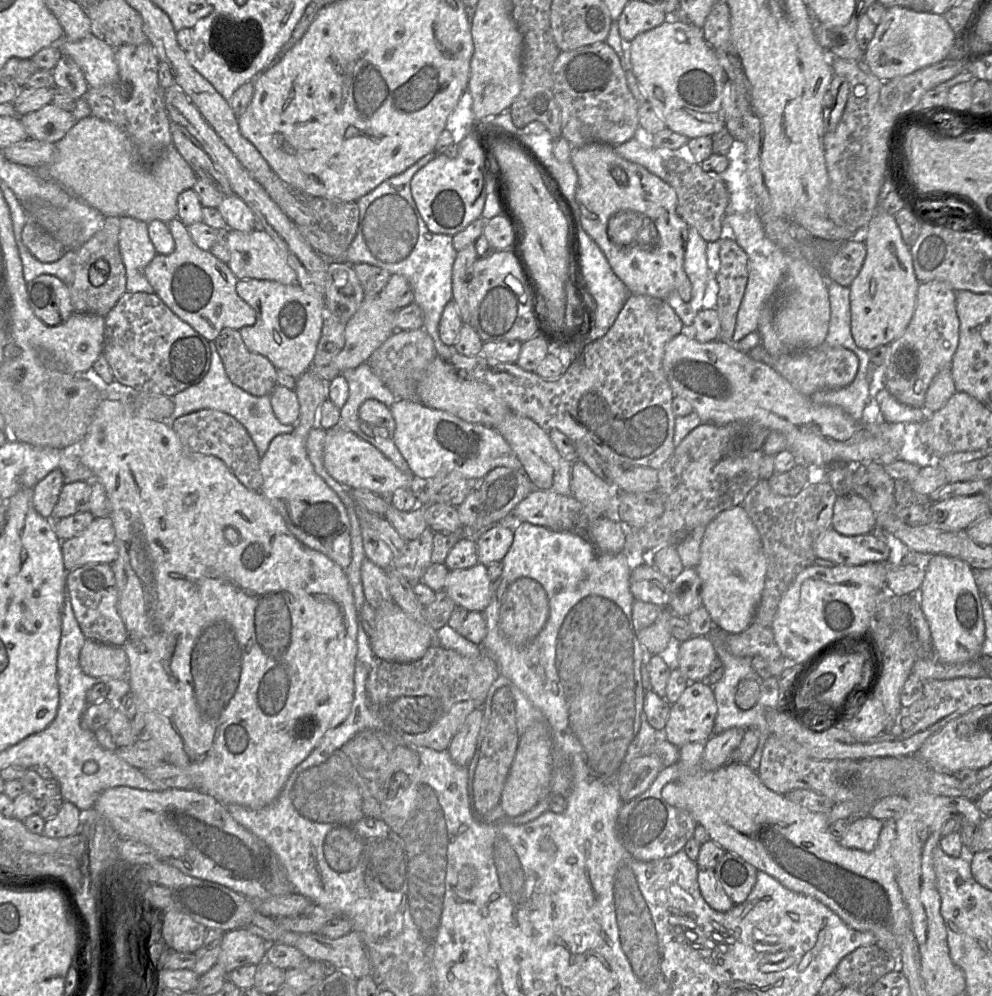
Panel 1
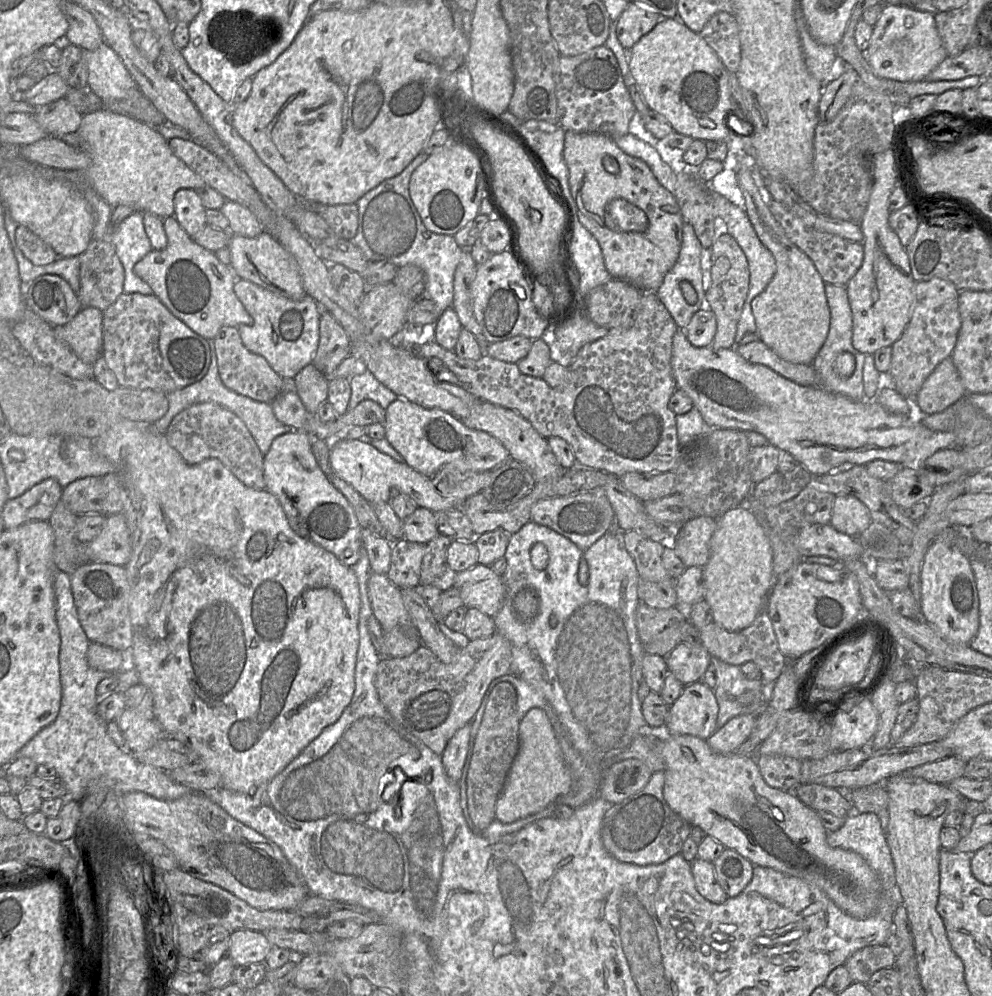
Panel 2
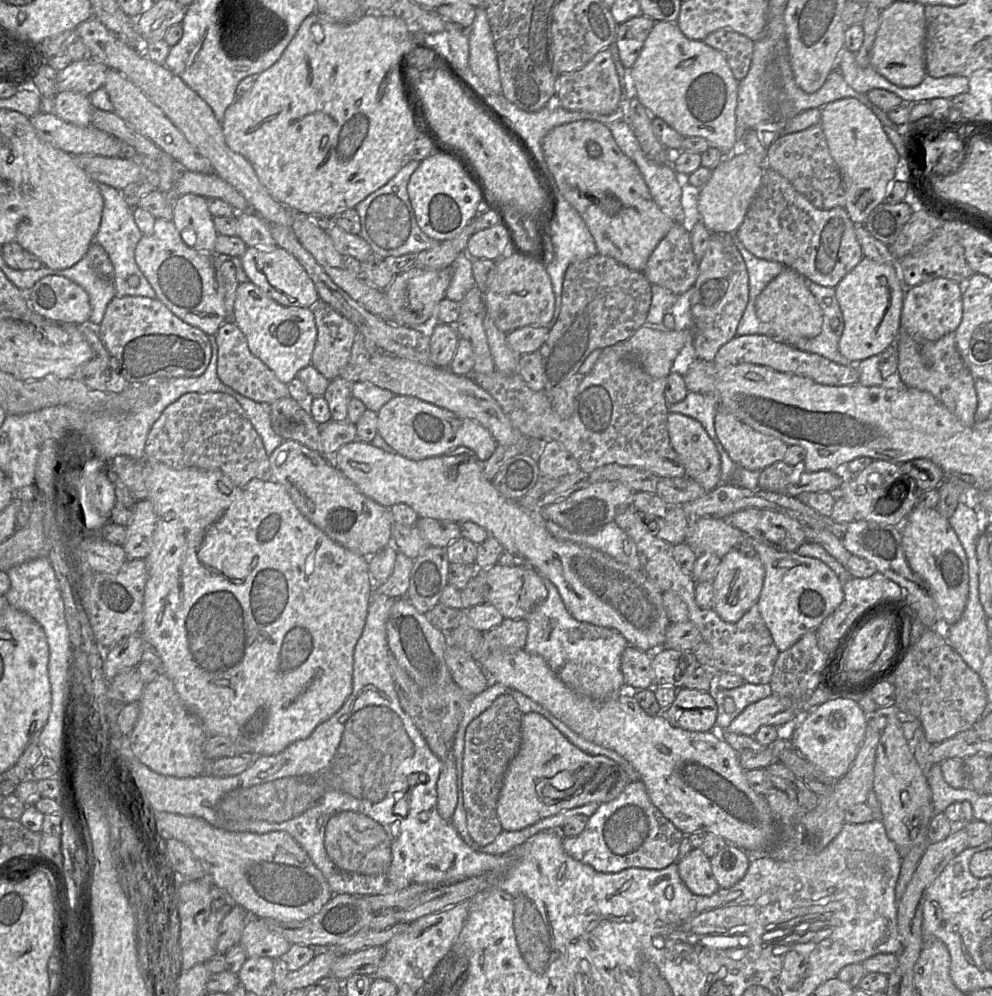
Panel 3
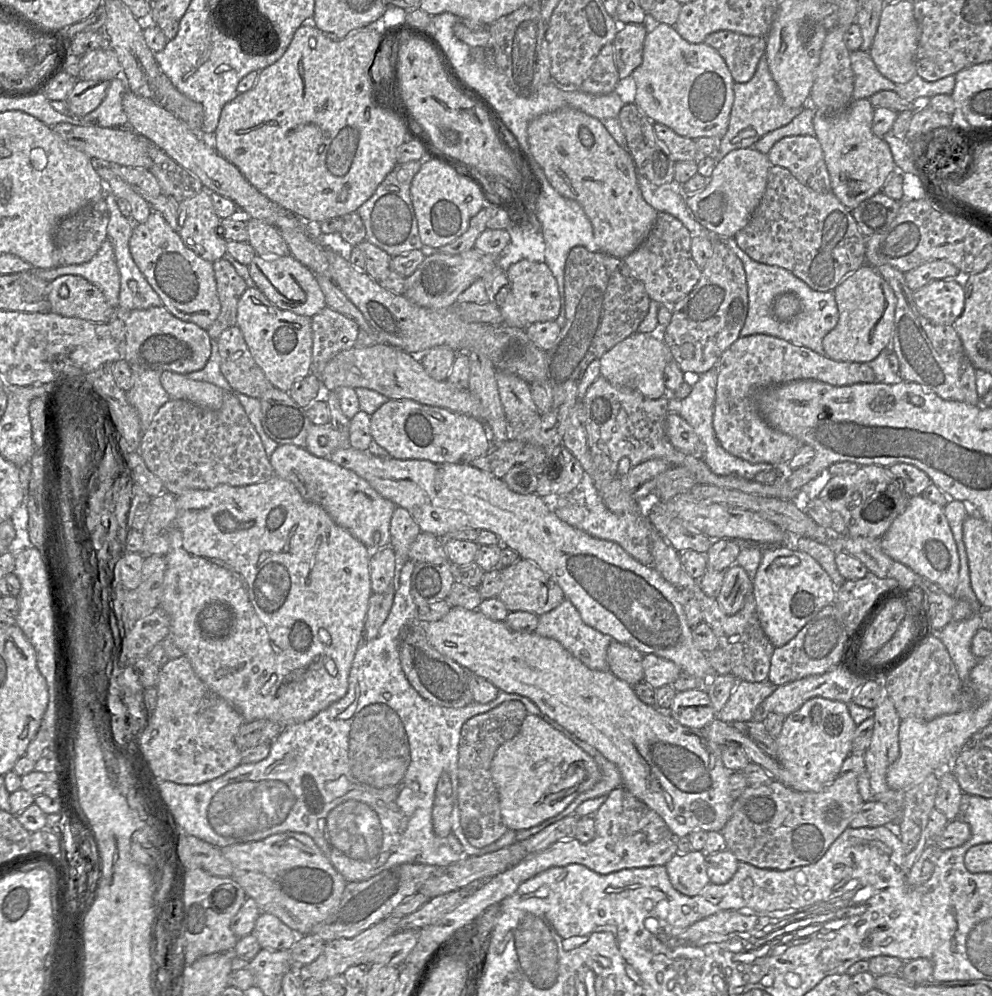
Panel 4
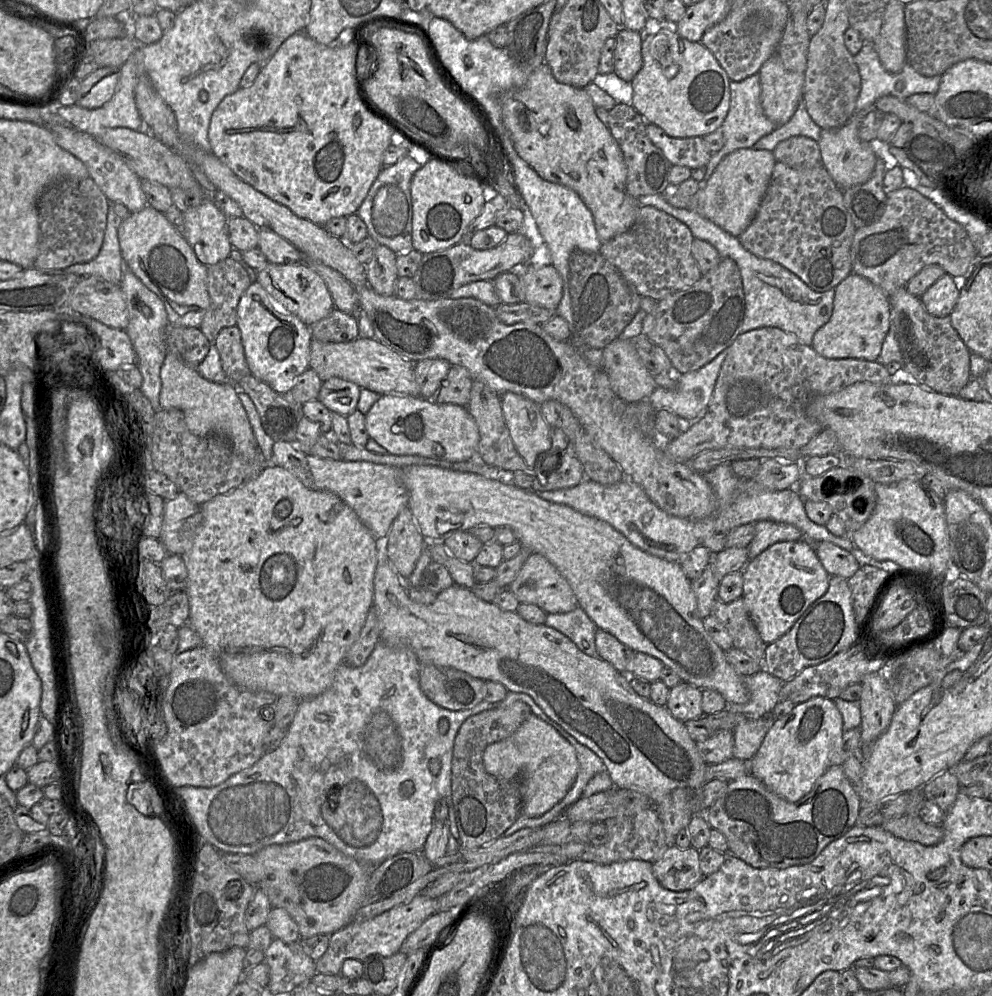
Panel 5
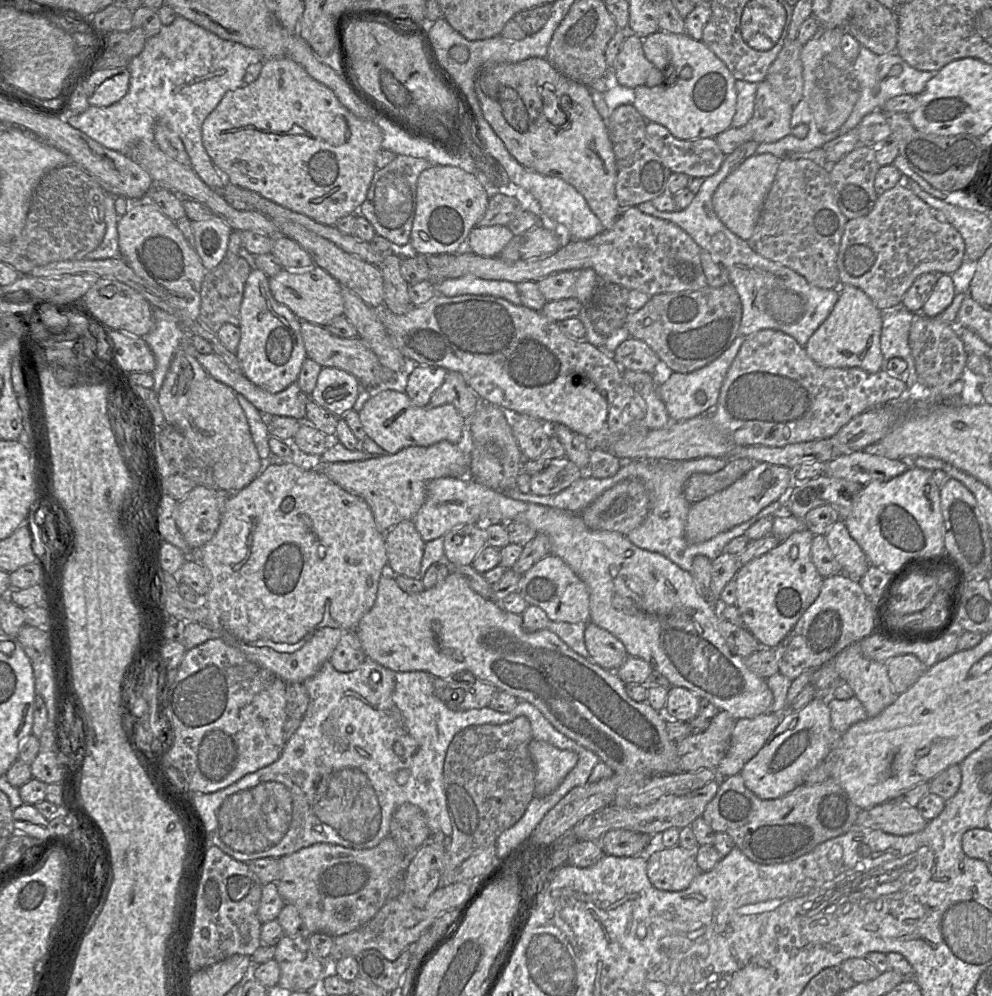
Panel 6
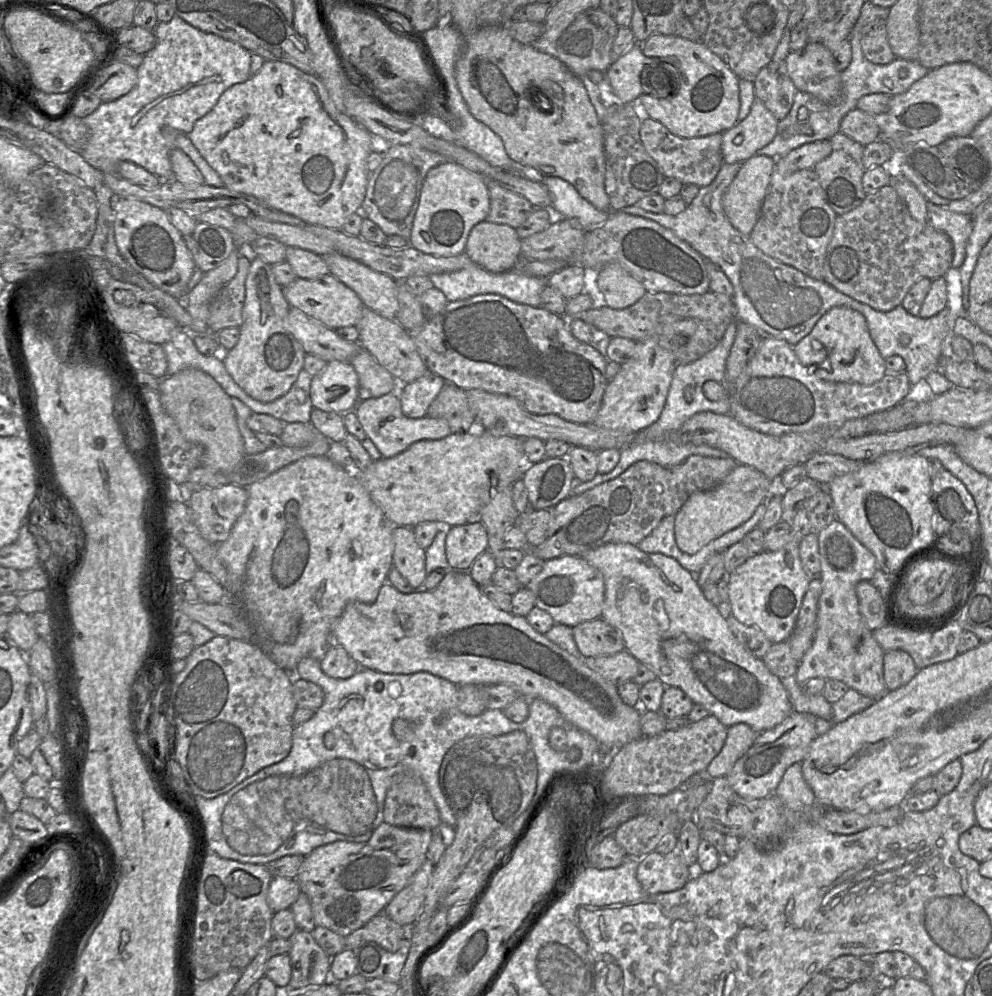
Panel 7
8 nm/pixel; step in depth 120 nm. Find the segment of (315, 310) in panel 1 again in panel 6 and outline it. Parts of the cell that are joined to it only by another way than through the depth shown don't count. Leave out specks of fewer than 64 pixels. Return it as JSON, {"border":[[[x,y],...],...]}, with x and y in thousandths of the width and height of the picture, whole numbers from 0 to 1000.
{"border":[[[259,269],[253,271],[242,308],[242,342],[237,355],[251,383],[272,395],[280,395],[299,382],[309,359],[302,323],[292,310],[276,300],[271,278]]]}

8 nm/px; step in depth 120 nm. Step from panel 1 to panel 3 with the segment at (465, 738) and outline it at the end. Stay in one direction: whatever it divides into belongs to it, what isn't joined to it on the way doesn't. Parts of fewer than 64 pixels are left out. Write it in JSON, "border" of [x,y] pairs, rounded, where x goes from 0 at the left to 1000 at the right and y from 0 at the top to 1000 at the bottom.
{"border":[[[456,756],[446,763],[440,793],[441,814],[447,822],[455,824],[461,806],[460,767]]]}

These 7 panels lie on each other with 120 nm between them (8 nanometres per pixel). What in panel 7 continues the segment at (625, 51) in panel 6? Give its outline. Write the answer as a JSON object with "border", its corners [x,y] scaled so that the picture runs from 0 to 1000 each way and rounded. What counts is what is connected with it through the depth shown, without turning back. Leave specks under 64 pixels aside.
{"border":[[[647,43],[638,44],[610,73],[620,95],[628,104],[637,104],[648,92],[646,72],[650,66],[662,68],[667,62],[663,57],[652,57],[646,49]]]}

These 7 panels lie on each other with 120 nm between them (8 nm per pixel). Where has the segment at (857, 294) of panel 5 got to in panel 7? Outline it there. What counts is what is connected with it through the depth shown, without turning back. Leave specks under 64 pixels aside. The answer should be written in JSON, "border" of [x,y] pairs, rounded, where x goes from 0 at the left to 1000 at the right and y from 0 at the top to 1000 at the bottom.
{"border":[[[853,307],[834,312],[799,350],[809,367],[833,383],[879,387],[893,374],[891,359],[877,337],[872,318]]]}

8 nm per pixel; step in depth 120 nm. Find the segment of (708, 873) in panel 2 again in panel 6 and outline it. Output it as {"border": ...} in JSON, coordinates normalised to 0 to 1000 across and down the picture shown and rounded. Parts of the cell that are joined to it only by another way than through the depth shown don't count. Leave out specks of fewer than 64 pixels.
{"border":[[[657,849],[651,857],[652,879],[657,889],[668,895],[688,895],[706,877],[701,856],[685,849]]]}

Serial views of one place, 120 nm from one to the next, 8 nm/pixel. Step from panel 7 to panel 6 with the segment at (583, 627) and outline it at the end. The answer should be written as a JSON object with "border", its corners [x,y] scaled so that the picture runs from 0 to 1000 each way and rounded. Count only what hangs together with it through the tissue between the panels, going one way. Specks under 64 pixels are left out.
{"border":[[[597,624],[591,628],[589,643],[594,661],[612,673],[621,674],[634,659],[623,641]]]}

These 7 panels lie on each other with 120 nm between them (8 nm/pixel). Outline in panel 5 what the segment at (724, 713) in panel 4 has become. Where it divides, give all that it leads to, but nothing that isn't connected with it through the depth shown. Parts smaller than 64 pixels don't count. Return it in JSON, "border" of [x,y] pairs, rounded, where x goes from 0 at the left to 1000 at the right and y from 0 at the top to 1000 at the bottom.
{"border":[[[769,673],[750,680],[749,685],[756,695],[756,703],[751,707],[735,707],[734,713],[759,722],[777,718],[790,685]]]}

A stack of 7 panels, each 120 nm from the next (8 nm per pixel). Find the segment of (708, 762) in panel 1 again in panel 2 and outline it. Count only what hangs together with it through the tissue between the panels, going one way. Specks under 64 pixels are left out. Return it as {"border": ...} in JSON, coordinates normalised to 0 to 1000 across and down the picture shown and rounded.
{"border":[[[749,717],[737,721],[722,733],[712,744],[718,753],[726,757],[742,756],[754,743],[764,718]]]}

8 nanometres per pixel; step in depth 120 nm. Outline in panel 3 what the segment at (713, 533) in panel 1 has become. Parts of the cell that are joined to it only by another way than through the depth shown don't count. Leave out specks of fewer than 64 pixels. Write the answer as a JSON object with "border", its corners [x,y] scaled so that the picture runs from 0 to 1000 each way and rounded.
{"border":[[[743,551],[735,553],[727,560],[722,578],[718,582],[718,611],[731,624],[745,623],[759,607],[763,606],[770,577],[769,566],[763,558],[755,559]]]}

